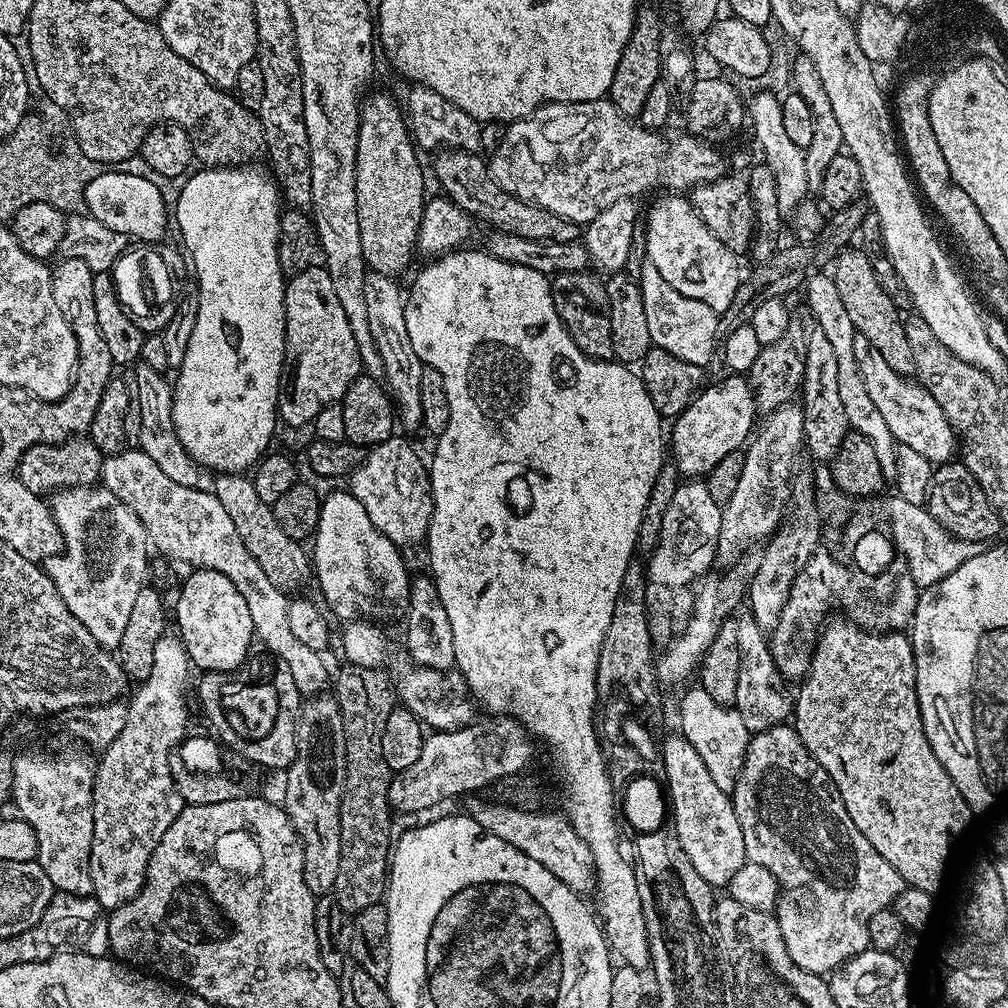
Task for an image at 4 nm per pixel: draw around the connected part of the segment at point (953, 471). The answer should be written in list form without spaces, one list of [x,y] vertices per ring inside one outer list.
[[[963,462],[937,463],[935,465],[932,481],[928,487],[926,507],[929,514],[950,535],[956,536],[959,540],[992,542],[999,537],[996,535],[1002,531],[1000,515],[997,514],[994,505],[986,498],[982,486],[974,478],[972,471]]]

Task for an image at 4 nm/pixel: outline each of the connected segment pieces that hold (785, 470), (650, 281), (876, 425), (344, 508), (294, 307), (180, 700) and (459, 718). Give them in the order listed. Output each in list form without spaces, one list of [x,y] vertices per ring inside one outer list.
[[[791,400],[780,404],[774,411],[767,413],[764,422],[753,433],[744,452],[742,478],[734,490],[730,502],[720,509],[722,522],[718,534],[716,559],[722,565],[732,566],[741,559],[751,544],[759,545],[781,527],[780,518],[789,503],[789,488],[792,476],[792,451],[801,450],[804,441],[803,410],[801,403]]]
[[[645,259],[640,265],[638,283],[642,290],[642,306],[646,306],[646,322],[650,329],[653,345],[666,350],[674,358],[682,358],[682,362],[694,362],[708,366],[712,360],[712,351],[717,351],[718,341],[715,336],[719,315],[706,302],[698,302],[698,298],[686,298],[674,290],[658,274],[658,266]]]
[[[818,270],[813,271],[807,277],[807,288],[808,308],[812,311],[813,318],[816,319],[816,328],[821,333],[824,333],[826,338],[830,340],[830,345],[834,348],[838,364],[837,392],[839,398],[842,398],[842,404],[845,407],[849,429],[853,432],[859,432],[860,435],[868,438],[874,446],[874,454],[878,454],[880,469],[885,474],[895,473],[897,442],[893,440],[890,429],[885,419],[882,418],[878,406],[874,406],[874,402],[870,400],[870,395],[866,394],[866,382],[863,374],[858,370],[856,359],[852,353],[854,329],[850,322],[850,314],[846,314],[846,306],[842,306],[842,298],[838,298],[838,288],[834,286],[831,275],[827,271],[818,272]]]
[[[348,490],[332,492],[323,497],[320,505],[320,527],[314,537],[316,545],[310,548],[310,560],[314,565],[314,580],[320,583],[320,592],[324,595],[323,603],[330,609],[331,615],[345,620],[352,612],[376,612],[376,608],[384,608],[386,594],[403,594],[404,579],[401,578],[406,560],[400,557],[398,544],[382,534],[370,522],[365,507],[352,496]]]
[[[307,268],[285,283],[284,317],[284,372],[280,376],[278,416],[290,427],[300,428],[311,425],[318,410],[343,401],[346,390],[361,375],[362,365],[327,268]]]
[[[165,634],[158,638],[156,649],[154,650],[154,662],[152,669],[146,679],[139,685],[140,688],[133,696],[132,701],[127,701],[128,721],[124,725],[122,732],[118,738],[114,739],[108,749],[104,750],[99,757],[96,766],[96,781],[94,782],[94,798],[92,799],[92,809],[94,810],[94,842],[90,850],[90,878],[94,882],[94,890],[92,895],[102,905],[105,910],[111,910],[122,906],[126,902],[133,900],[142,890],[144,879],[146,878],[146,870],[150,862],[150,854],[154,854],[154,846],[158,846],[158,842],[162,842],[162,834],[166,834],[166,830],[170,830],[170,826],[174,822],[174,818],[178,818],[178,814],[184,808],[185,801],[181,796],[181,789],[176,786],[176,780],[172,777],[172,762],[174,766],[174,753],[183,743],[188,728],[188,700],[184,697],[184,679],[188,676],[188,668],[190,669],[190,661],[188,659],[188,651],[184,649],[184,644],[180,641],[179,635]]]
[[[404,654],[394,655],[393,668],[395,693],[399,703],[410,709],[419,718],[421,725],[438,732],[453,732],[455,728],[465,728],[473,723],[474,697],[460,671],[439,672],[437,668],[422,668],[419,664],[413,664]]]

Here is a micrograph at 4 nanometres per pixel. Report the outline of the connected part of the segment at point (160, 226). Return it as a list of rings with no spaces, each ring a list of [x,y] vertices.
[[[100,170],[84,188],[84,204],[87,215],[98,218],[102,226],[126,234],[136,242],[160,242],[165,239],[164,231],[170,228],[170,208],[164,205],[164,196],[147,175],[135,176],[124,170]]]

